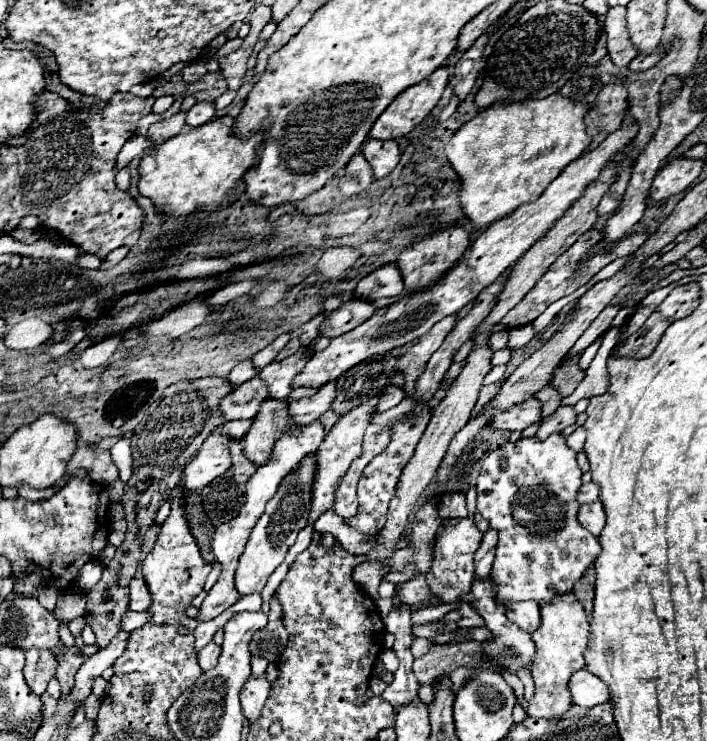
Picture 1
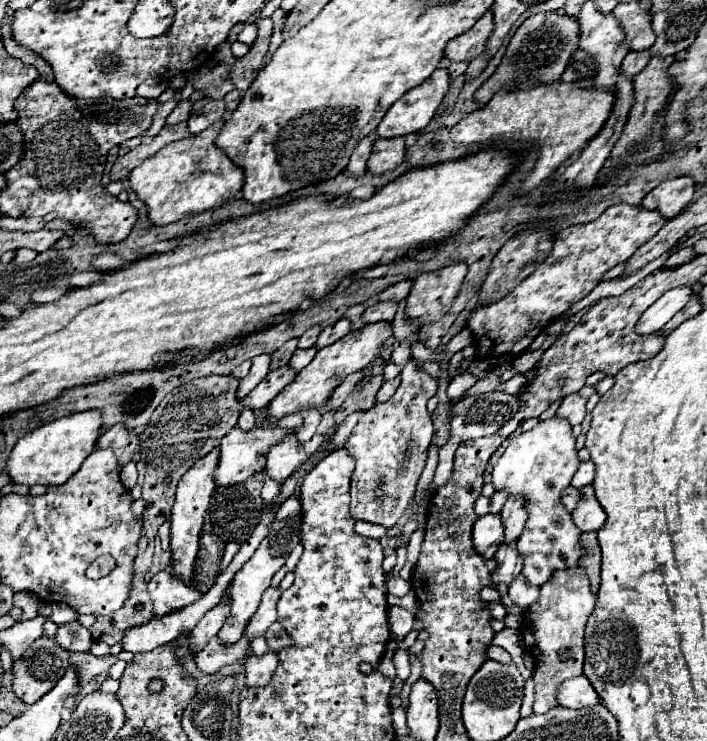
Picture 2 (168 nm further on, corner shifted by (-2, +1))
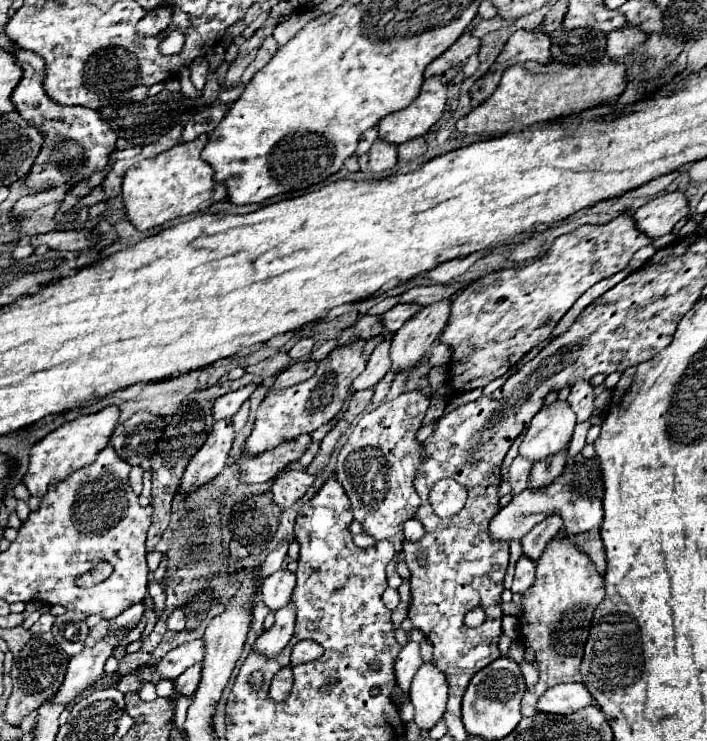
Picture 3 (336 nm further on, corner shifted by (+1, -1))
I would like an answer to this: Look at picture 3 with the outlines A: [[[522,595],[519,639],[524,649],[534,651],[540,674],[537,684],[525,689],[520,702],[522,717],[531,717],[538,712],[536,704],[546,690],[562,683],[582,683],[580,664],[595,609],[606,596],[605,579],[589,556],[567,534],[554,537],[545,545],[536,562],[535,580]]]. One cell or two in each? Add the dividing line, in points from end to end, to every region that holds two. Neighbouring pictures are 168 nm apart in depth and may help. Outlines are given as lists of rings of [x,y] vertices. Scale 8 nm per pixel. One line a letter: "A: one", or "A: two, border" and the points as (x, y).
A: one

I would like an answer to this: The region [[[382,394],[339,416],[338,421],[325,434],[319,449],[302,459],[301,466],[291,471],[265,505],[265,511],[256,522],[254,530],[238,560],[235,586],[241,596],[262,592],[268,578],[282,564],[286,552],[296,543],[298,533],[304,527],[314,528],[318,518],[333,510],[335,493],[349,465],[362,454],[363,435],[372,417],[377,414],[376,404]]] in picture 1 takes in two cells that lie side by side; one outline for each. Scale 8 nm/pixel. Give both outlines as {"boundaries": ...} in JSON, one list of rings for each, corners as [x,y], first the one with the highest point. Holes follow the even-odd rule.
{"boundaries":[[[[379,394],[358,408],[339,416],[329,433],[325,434],[319,449],[315,451],[316,473],[312,483],[312,503],[307,526],[314,528],[316,521],[322,514],[333,510],[335,493],[340,482],[343,481],[344,474],[348,472],[352,461],[362,454],[363,435],[368,425],[371,425],[372,417],[377,414],[376,404],[381,396],[382,394]]],[[[315,453],[302,459],[301,466],[291,471],[276,490],[274,497],[265,505],[265,511],[256,522],[254,530],[238,560],[235,572],[235,586],[241,596],[262,592],[268,578],[282,564],[286,552],[296,543],[300,530],[307,527],[312,503],[312,483],[316,473]]]]}

